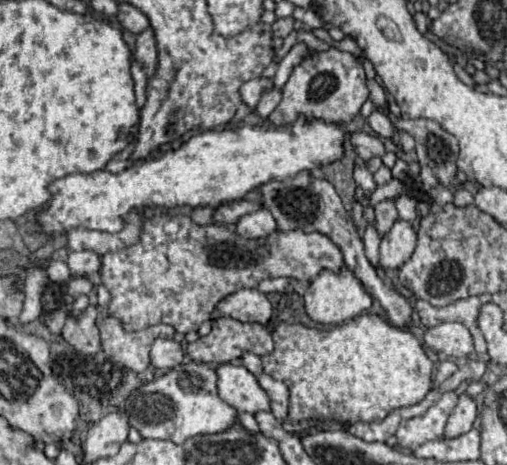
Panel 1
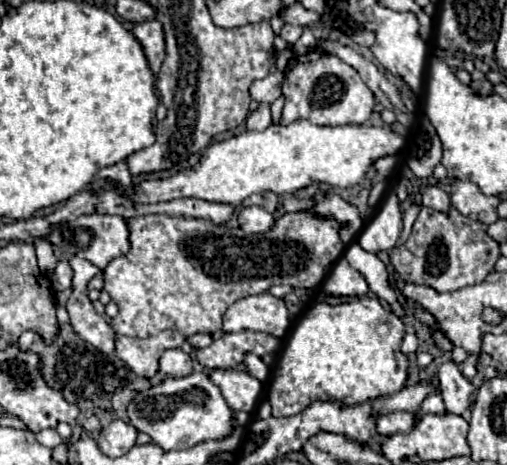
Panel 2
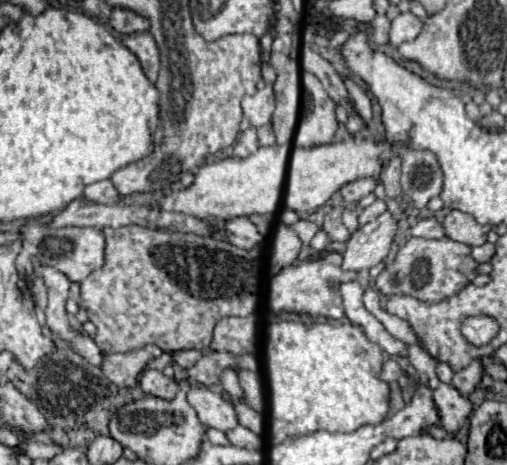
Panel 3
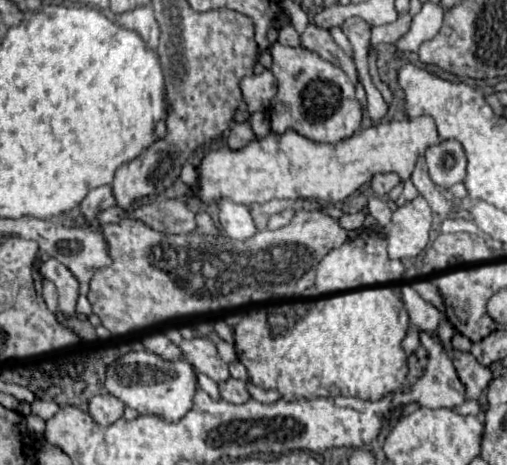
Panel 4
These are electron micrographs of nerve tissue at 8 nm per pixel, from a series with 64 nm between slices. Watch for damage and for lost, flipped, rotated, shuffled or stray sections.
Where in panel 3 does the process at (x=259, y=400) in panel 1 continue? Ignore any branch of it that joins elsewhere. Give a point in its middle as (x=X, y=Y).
(x=214, y=412)

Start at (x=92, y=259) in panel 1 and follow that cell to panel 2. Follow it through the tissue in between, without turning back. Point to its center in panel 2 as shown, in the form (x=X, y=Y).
(x=92, y=329)

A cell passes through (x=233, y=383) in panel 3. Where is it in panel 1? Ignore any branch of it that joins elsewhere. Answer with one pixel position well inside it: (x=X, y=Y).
(x=253, y=364)

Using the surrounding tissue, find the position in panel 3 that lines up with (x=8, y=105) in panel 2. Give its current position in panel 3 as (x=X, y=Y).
(x=3, y=116)

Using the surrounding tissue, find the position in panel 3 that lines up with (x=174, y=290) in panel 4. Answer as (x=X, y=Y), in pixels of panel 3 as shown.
(x=164, y=287)

